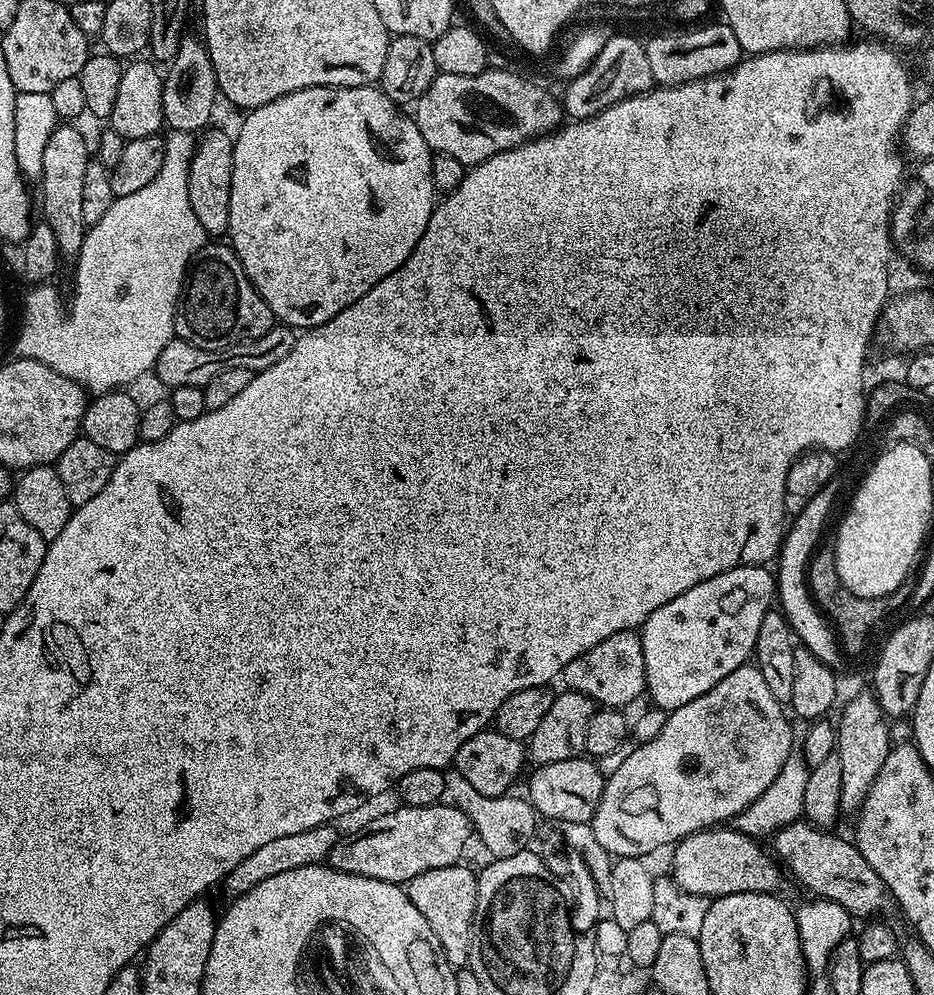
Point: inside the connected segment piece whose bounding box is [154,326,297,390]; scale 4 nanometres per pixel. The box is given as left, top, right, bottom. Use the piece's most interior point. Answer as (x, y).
(182, 364)

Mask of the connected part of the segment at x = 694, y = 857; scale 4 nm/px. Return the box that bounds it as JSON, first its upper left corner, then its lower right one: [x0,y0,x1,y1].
[672,826,782,898]

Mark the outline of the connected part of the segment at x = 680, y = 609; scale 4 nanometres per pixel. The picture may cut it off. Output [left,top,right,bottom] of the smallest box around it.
[639,564,777,708]

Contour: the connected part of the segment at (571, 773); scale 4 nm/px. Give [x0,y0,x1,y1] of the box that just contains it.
[526,755,605,825]

